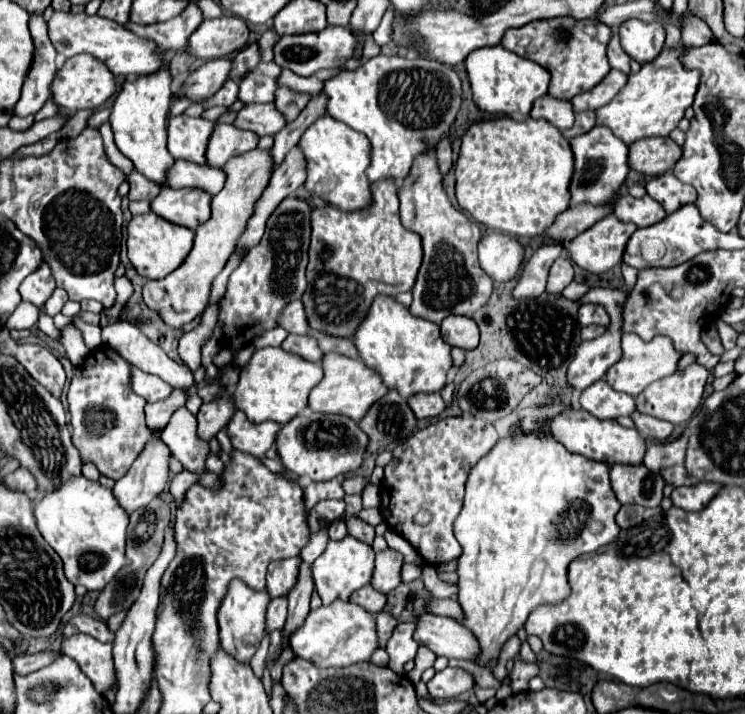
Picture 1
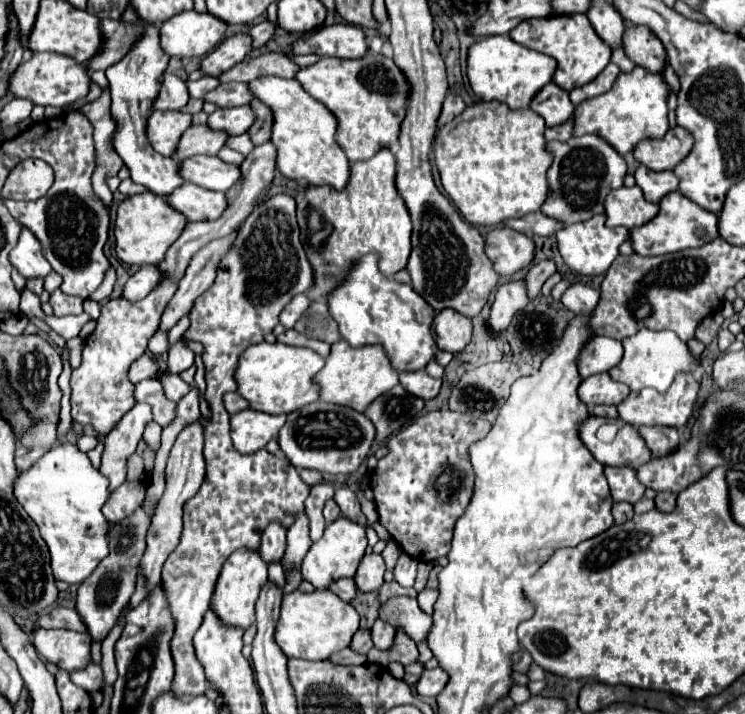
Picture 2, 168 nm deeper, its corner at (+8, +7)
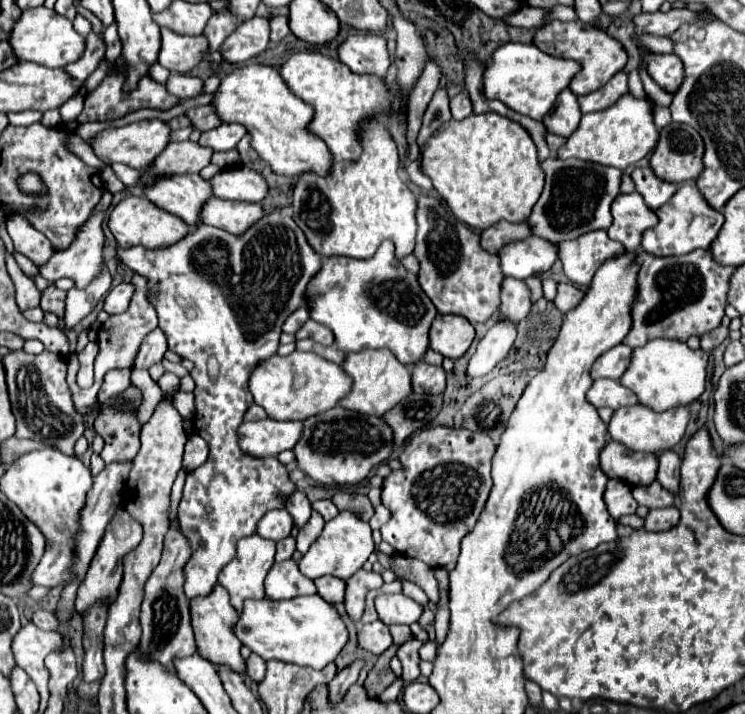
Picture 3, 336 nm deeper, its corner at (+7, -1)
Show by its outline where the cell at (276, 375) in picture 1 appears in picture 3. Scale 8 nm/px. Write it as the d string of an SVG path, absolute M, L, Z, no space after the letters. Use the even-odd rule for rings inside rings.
M295 350L289 356L275 354L261 362L261 366L257 366L257 372L251 374L249 390L255 398L255 404L263 406L269 418L307 420L337 406L337 402L351 392L351 384L351 378L339 364L333 364L313 352Z

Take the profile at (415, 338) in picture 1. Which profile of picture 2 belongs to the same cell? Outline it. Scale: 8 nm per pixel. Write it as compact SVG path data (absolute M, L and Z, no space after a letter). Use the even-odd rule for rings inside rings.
M376 254L364 256L360 266L352 272L352 278L332 298L330 314L338 322L342 338L350 346L370 346L380 344L392 362L396 372L422 370L434 358L436 342L432 338L434 310L420 298L410 284L398 284L378 272Z

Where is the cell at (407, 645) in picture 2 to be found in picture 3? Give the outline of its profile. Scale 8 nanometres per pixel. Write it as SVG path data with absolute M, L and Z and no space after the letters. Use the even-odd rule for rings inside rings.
M395 624L395 626L391 626L391 636L393 636L395 644L403 644L403 642L411 640L411 630L409 630L409 626Z

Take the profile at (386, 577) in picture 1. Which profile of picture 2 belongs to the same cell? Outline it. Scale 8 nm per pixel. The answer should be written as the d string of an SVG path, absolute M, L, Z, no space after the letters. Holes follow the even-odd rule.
M372 552L372 554L364 554L364 558L360 560L360 566L358 566L358 572L356 572L356 576L354 576L358 590L360 590L360 592L378 590L378 588L384 584L384 580L382 580L384 572L386 572L386 566L384 566L384 558L382 558L380 554L374 554L374 552Z

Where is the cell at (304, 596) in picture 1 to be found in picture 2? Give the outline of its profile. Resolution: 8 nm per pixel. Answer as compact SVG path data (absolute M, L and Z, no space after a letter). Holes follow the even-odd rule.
M302 512L296 518L296 522L288 528L288 546L286 546L286 552L284 552L284 558L282 558L282 568L284 568L286 574L292 572L292 570L300 572L302 560L308 554L310 546L312 546L312 540L308 536L308 518Z

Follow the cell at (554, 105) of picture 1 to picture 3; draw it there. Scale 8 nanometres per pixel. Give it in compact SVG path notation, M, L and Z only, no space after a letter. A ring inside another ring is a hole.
M563 90L557 96L557 106L553 108L553 114L549 114L549 118L545 118L545 126L549 132L569 138L581 120L581 110L579 110L579 102L577 96L571 90Z

